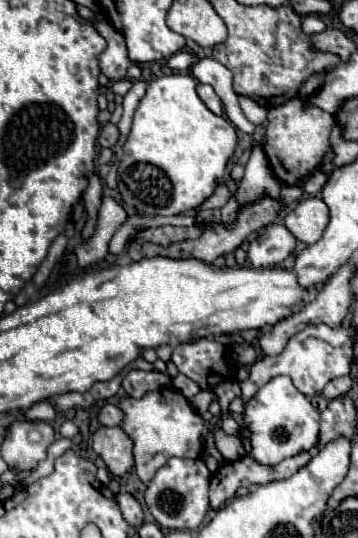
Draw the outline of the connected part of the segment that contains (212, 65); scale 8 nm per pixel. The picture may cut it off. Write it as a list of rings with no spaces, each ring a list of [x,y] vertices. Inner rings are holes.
[[[203,58],[199,60],[193,68],[191,68],[193,76],[201,82],[201,84],[211,84],[213,90],[217,92],[217,96],[221,98],[221,102],[225,104],[225,114],[227,118],[245,134],[253,134],[255,132],[255,124],[251,124],[241,106],[239,106],[239,96],[233,90],[233,74],[229,68],[225,68],[221,62],[217,62],[215,58]]]

